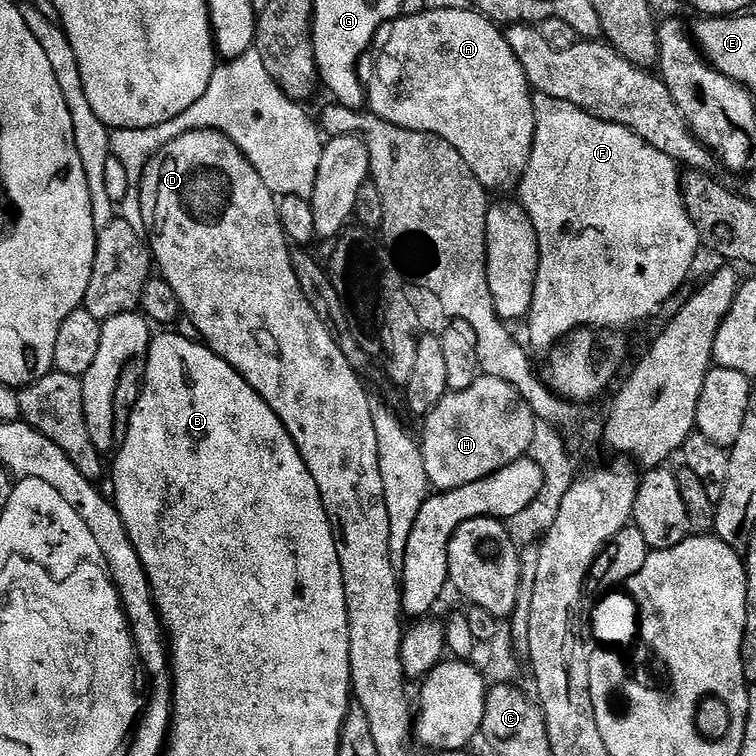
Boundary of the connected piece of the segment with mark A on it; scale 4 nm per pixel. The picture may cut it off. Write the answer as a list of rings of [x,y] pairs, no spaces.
[[[471,7],[451,8],[450,10],[429,8],[419,11],[414,13],[413,16],[404,14],[390,24],[383,24],[377,30],[376,37],[372,40],[372,47],[361,56],[358,71],[360,80],[364,83],[364,98],[367,111],[371,115],[382,118],[399,128],[405,128],[411,132],[425,132],[450,142],[450,146],[454,146],[454,150],[458,150],[458,154],[462,154],[466,166],[470,166],[470,170],[474,170],[474,178],[478,178],[480,185],[493,193],[500,192],[503,188],[515,189],[523,178],[526,166],[530,162],[534,130],[536,129],[536,115],[532,105],[533,89],[529,85],[518,58],[515,57],[514,50],[510,48],[510,42],[507,41],[505,33],[497,25],[484,17],[481,12],[477,12]]]

